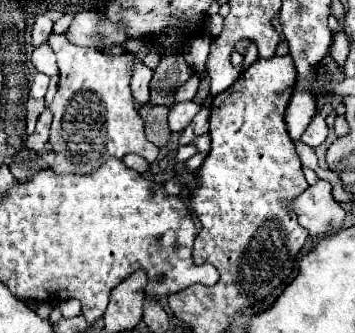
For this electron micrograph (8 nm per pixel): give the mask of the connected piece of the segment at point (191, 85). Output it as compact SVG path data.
M192 72L192 76L186 80L186 84L176 92L176 102L192 100L198 90L198 84L200 84L200 76L198 76L198 72Z

